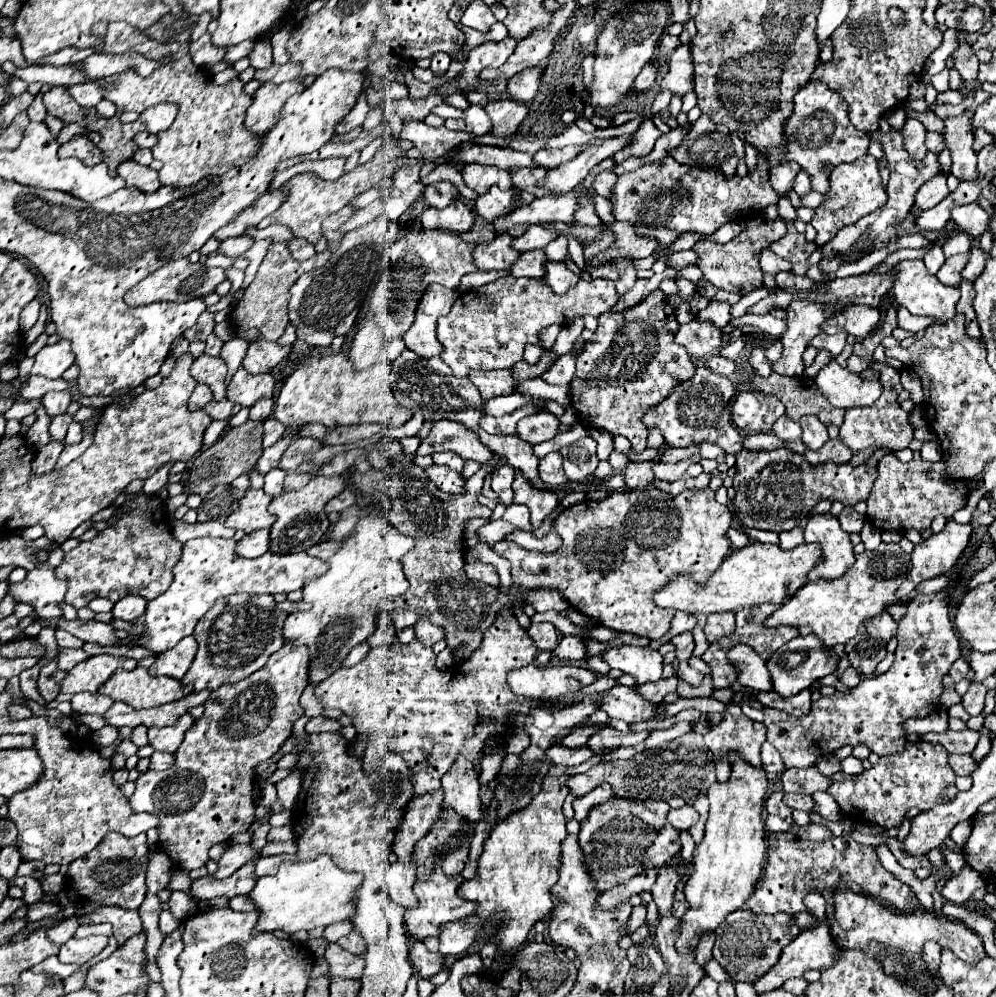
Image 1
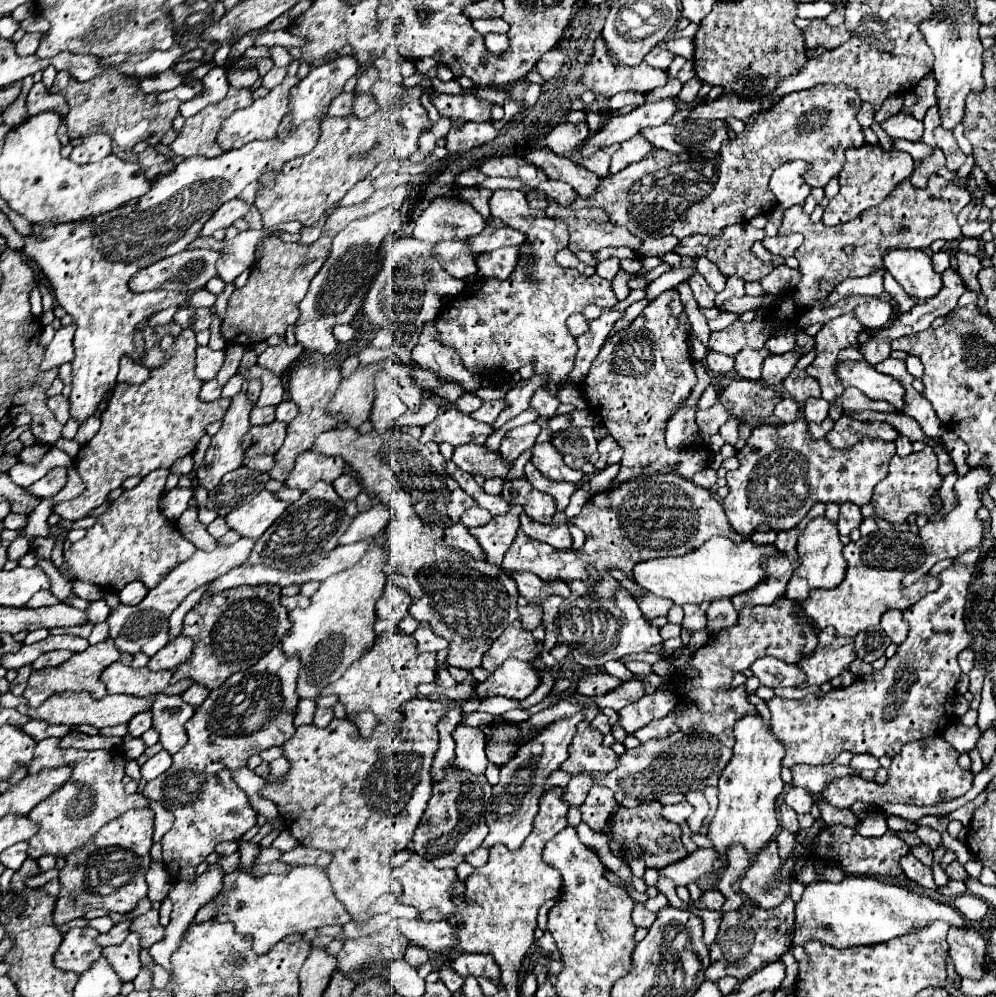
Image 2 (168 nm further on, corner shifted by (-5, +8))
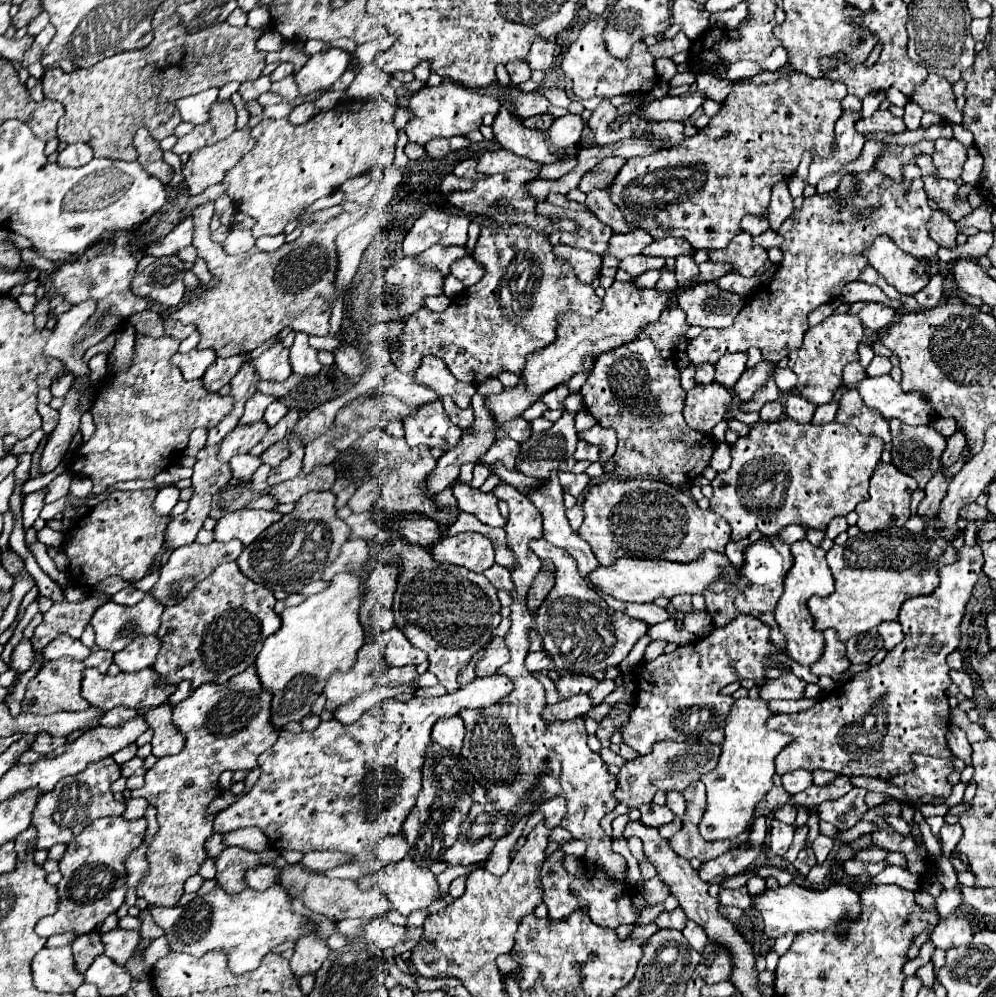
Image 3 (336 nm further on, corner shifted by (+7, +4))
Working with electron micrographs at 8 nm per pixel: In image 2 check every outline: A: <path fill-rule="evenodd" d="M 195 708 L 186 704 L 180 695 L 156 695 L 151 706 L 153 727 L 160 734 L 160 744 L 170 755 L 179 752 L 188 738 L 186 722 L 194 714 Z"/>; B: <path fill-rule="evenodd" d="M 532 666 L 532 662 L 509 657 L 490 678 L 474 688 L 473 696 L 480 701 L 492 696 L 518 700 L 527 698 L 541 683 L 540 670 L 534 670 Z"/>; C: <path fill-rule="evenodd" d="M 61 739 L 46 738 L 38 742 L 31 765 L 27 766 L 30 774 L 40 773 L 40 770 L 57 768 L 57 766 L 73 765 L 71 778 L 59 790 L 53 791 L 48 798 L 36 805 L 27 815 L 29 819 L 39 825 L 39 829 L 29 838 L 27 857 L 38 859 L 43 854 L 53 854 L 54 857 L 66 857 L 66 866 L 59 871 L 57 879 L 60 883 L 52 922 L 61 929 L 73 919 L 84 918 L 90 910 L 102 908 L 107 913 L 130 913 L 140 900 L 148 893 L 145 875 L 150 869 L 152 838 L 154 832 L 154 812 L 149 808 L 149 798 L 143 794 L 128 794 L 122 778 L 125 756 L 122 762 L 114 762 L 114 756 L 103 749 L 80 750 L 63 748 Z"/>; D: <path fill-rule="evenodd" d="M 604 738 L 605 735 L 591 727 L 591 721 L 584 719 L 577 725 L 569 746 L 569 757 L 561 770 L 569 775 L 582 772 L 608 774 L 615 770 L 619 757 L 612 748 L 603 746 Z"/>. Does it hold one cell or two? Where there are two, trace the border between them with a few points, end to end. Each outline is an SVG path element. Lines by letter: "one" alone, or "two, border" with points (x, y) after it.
A: one
B: one
C: two, border (148, 807), (132, 808), (112, 819), (89, 841), (76, 847), (67, 857)
D: one

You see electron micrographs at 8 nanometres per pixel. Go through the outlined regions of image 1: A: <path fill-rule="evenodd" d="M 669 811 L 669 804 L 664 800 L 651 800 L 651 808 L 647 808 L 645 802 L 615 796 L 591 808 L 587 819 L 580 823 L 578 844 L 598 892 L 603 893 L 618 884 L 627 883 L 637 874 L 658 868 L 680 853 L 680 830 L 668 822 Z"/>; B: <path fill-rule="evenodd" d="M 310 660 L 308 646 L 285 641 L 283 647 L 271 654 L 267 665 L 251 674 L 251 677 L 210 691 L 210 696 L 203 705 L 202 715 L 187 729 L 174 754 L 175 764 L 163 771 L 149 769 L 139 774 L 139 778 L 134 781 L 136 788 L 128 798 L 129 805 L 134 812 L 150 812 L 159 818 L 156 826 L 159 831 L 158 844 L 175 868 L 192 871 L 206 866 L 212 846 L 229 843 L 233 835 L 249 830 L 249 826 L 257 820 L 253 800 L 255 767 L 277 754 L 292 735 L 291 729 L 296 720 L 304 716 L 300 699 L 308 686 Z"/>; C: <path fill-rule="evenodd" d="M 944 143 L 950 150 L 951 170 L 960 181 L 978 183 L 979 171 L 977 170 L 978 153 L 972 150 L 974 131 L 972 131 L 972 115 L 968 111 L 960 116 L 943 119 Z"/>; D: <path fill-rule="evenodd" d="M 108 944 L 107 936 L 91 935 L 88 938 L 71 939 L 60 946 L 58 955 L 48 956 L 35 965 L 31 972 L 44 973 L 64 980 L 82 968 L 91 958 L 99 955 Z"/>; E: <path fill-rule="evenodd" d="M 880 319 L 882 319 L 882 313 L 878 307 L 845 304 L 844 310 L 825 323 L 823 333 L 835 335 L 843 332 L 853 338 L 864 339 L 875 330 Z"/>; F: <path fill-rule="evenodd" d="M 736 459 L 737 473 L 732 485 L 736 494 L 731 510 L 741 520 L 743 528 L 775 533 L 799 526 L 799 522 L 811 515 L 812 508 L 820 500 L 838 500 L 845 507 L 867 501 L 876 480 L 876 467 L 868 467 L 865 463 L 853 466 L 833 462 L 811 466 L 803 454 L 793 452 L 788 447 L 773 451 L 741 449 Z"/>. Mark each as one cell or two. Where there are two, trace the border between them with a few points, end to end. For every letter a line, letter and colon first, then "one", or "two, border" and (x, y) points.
A: one
B: one
C: one
D: two, border (58, 955), (58, 958), (64, 963), (78, 963), (82, 965)
E: one
F: one

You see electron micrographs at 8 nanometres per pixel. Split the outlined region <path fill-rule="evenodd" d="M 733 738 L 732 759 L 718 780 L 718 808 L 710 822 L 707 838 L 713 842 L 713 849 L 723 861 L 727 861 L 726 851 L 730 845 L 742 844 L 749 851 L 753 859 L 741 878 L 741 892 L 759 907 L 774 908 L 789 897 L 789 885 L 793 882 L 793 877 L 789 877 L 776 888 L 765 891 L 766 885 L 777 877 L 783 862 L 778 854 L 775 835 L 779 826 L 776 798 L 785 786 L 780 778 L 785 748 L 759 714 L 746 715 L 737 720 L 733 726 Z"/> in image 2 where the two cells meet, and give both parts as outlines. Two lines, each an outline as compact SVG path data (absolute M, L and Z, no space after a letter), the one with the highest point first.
M759 714L746 715L733 726L733 755L718 780L718 808L710 822L707 838L723 861L730 845L742 844L753 857L775 839L779 826L776 798L784 789L780 771L785 748Z
M772 839L751 860L750 868L741 878L741 892L747 894L749 899L752 899L756 905L764 909L778 906L789 897L789 885L793 882L793 877L781 881L780 885L772 890L765 891L765 889L766 885L777 877L782 862L783 860L778 854L778 843L775 839Z

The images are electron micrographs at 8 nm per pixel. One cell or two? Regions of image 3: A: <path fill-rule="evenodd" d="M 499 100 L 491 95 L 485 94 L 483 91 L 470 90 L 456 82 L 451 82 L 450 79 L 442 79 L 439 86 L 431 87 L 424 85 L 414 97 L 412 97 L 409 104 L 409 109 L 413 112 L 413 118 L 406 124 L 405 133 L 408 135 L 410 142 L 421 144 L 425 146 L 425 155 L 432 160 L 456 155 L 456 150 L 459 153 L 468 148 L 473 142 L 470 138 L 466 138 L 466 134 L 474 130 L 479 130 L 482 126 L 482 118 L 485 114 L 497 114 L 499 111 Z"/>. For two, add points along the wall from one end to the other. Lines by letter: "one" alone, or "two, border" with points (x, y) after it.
A: two, border (464, 135), (454, 135), (450, 138), (434, 138), (424, 145)

